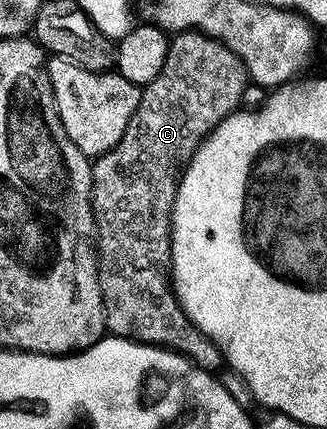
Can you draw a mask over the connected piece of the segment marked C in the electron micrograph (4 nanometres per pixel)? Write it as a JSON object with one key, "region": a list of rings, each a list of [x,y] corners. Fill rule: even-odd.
{"region":[[[181,31],[172,34],[169,40],[167,63],[162,66],[160,75],[140,90],[139,104],[121,137],[121,141],[117,141],[117,145],[113,149],[109,149],[105,154],[98,156],[91,165],[91,208],[95,211],[95,234],[99,256],[99,284],[101,285],[101,297],[103,298],[103,316],[105,317],[105,328],[114,338],[131,339],[134,343],[148,343],[154,347],[166,347],[168,351],[175,351],[179,355],[184,355],[189,362],[197,365],[202,371],[215,373],[218,372],[218,367],[222,368],[224,366],[221,349],[209,337],[205,337],[205,333],[201,333],[201,329],[197,329],[197,325],[193,325],[193,321],[184,313],[179,298],[175,296],[171,274],[171,214],[177,197],[181,169],[191,162],[195,151],[203,144],[203,140],[211,134],[215,126],[226,115],[231,115],[234,111],[240,110],[242,91],[249,84],[249,76],[247,67],[241,61],[241,57],[237,57],[237,53],[233,53],[233,49],[226,47],[220,39],[214,39],[211,35],[204,35],[202,31]]]}

